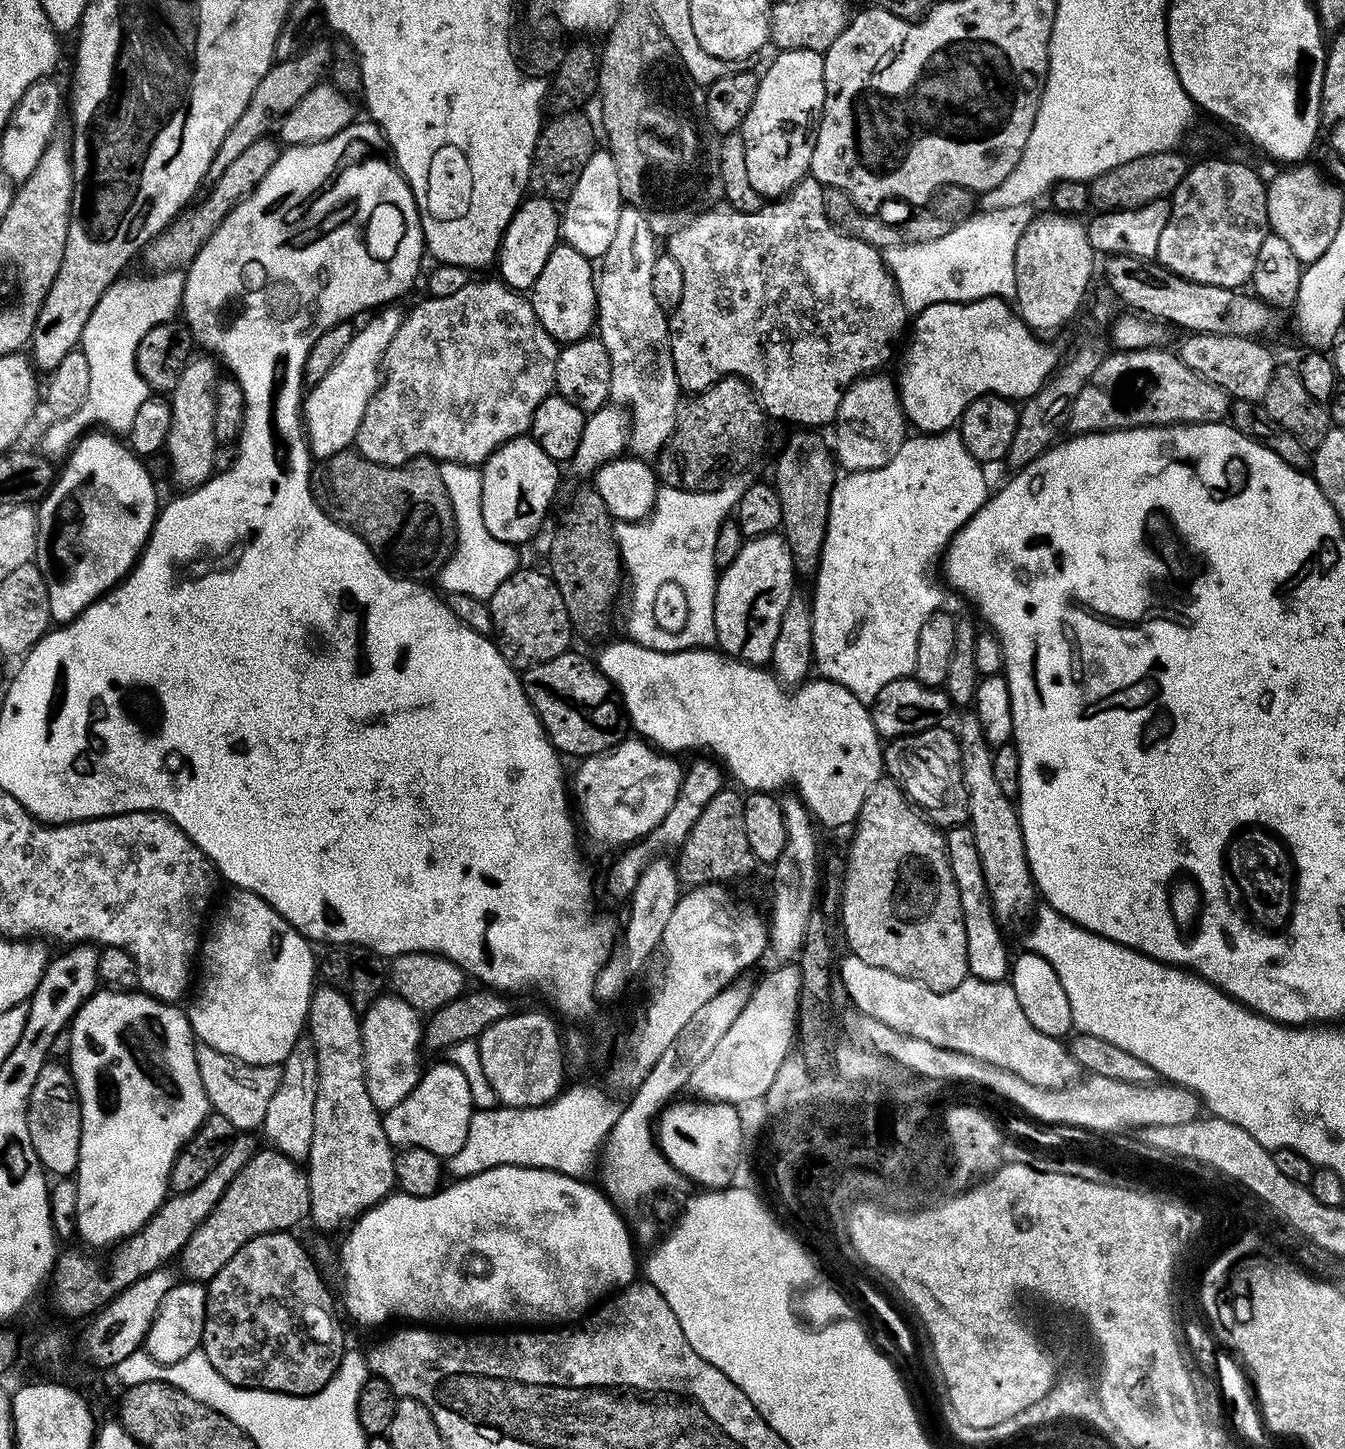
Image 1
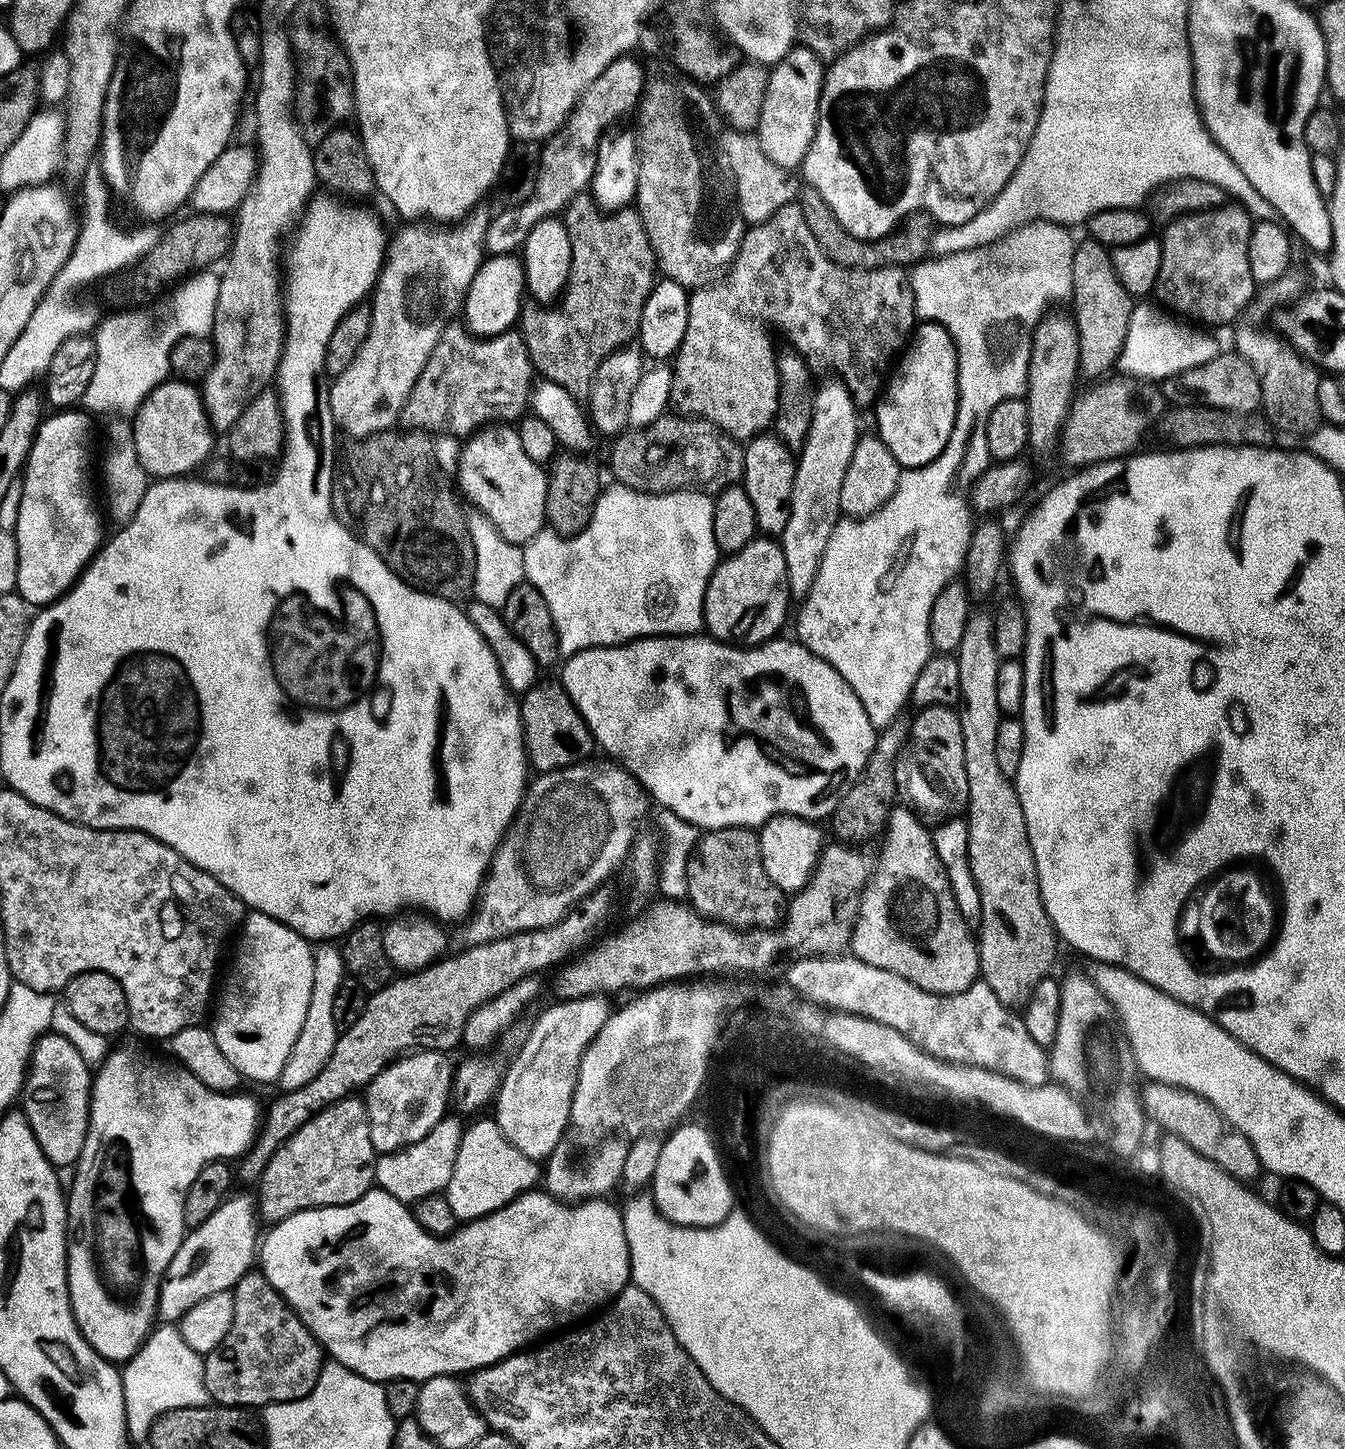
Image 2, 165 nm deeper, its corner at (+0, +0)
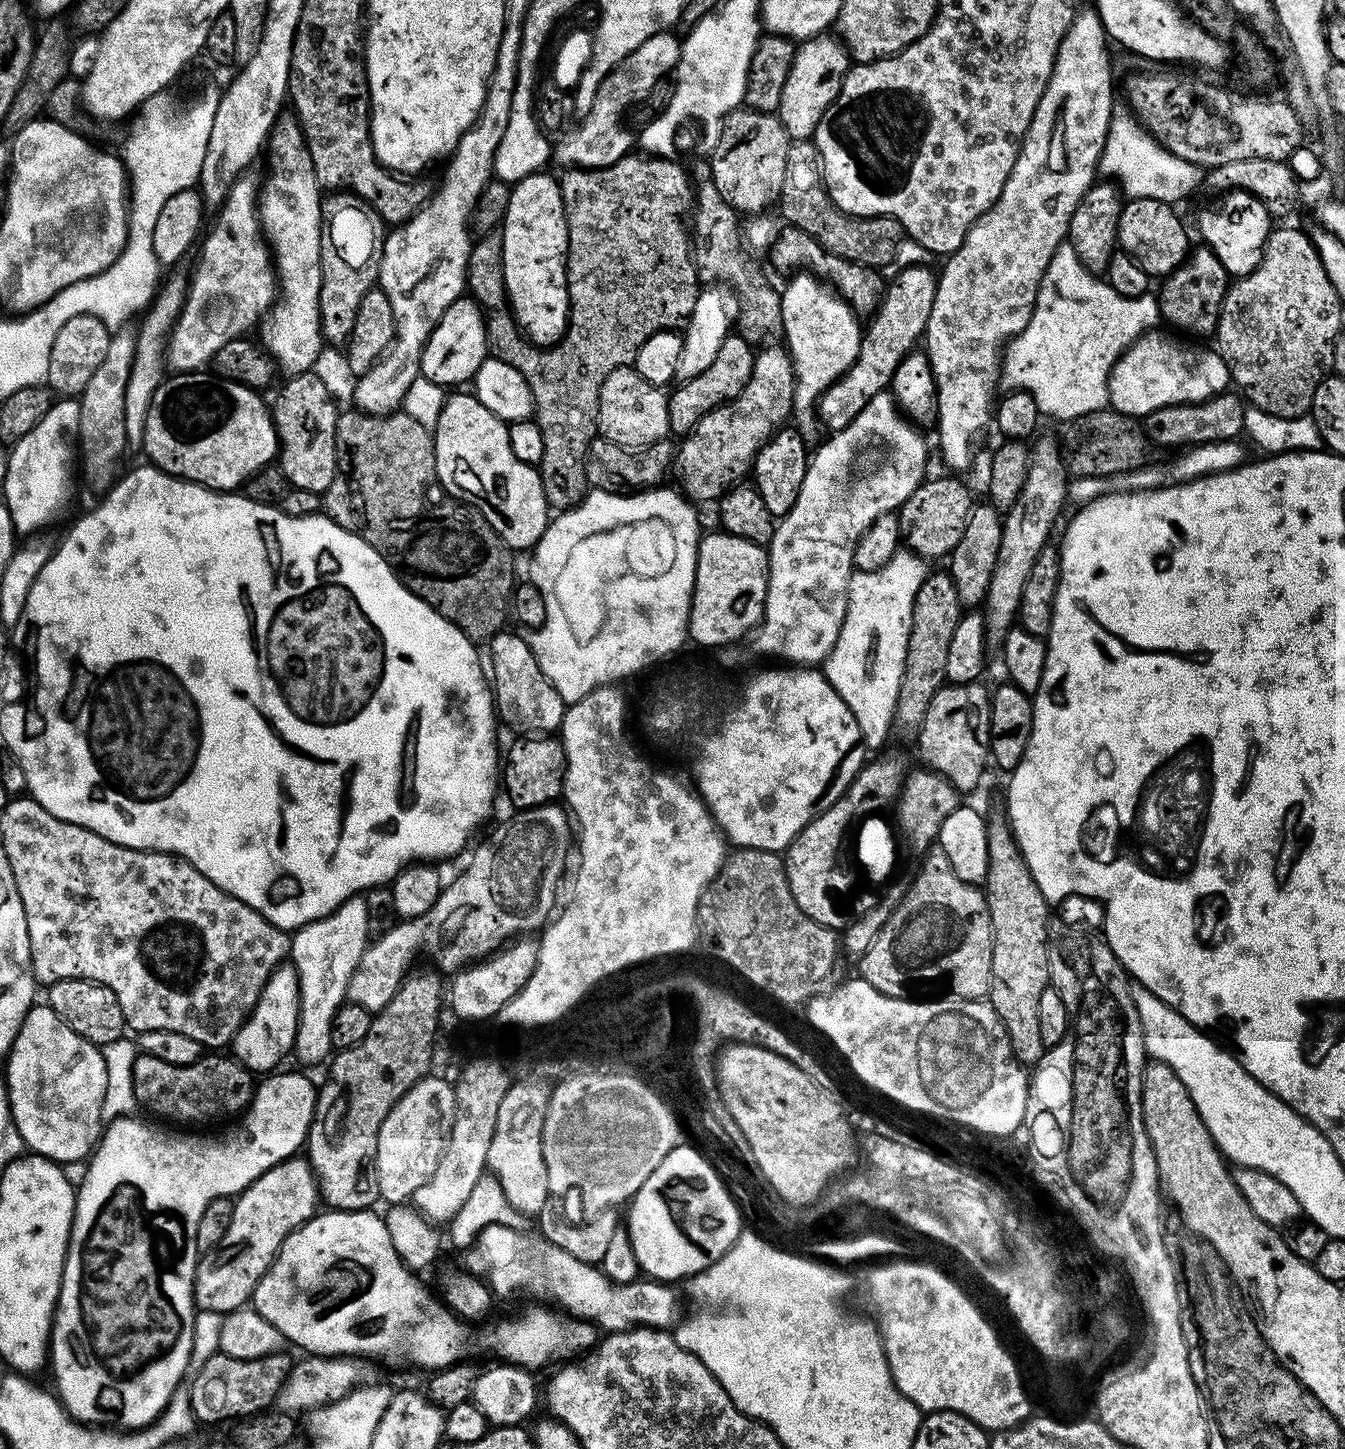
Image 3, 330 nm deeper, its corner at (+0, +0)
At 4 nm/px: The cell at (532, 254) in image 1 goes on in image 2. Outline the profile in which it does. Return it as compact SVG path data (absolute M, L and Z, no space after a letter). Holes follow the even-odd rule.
M513 253L487 257L475 272L462 305L462 323L473 336L497 336L507 332L520 319L526 285L523 261Z

